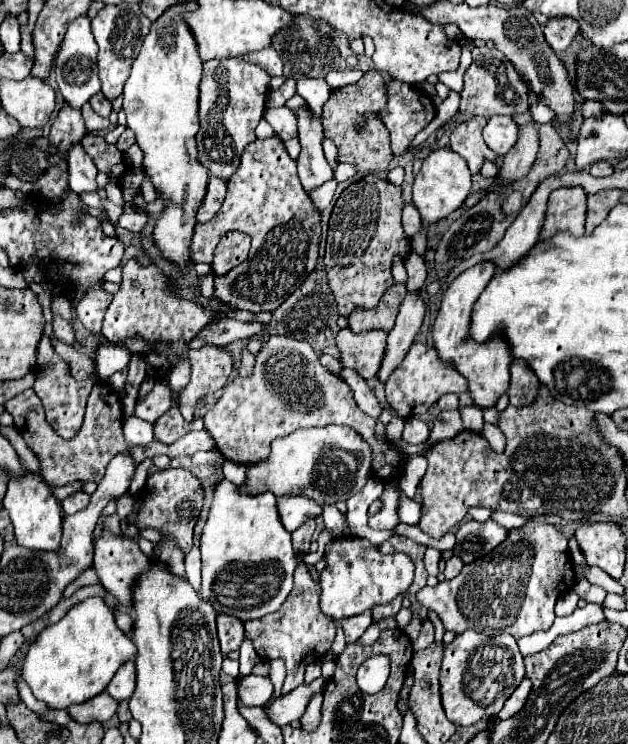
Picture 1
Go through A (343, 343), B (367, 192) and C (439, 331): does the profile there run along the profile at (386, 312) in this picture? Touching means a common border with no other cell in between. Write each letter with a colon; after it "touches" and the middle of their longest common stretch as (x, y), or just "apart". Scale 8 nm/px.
A: touches (366, 331)
B: touches (371, 309)
C: apart

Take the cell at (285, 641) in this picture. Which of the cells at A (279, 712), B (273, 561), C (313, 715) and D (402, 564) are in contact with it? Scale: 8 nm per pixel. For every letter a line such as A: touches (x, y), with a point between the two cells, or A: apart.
A: touches (293, 690)
B: touches (283, 602)
C: apart
D: touches (319, 605)

